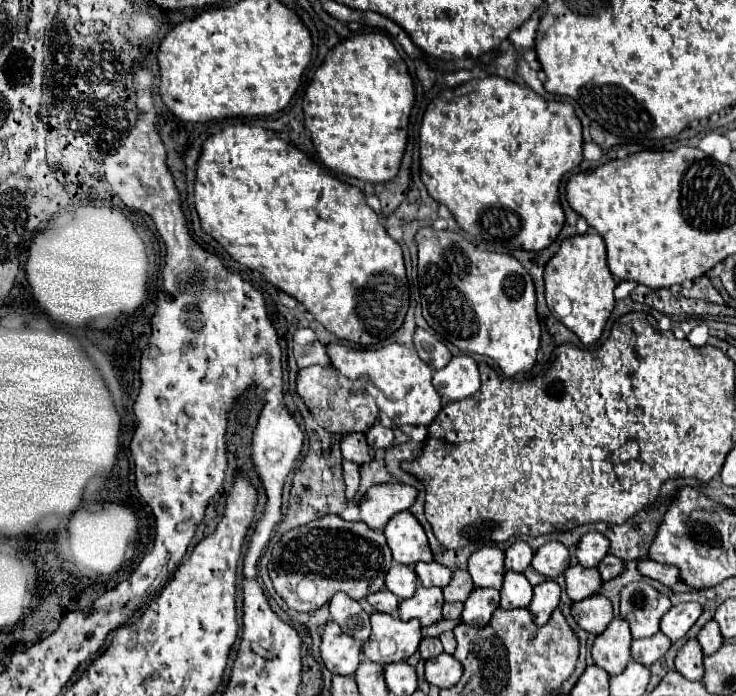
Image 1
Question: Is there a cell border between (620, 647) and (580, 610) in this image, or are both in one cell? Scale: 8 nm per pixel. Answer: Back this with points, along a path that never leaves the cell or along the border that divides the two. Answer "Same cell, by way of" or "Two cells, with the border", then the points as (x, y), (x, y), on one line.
Two cells, with the border (595, 635), (601, 634), (606, 629), (606, 626), (608, 626), (608, 624), (610, 624), (610, 622), (613, 619)

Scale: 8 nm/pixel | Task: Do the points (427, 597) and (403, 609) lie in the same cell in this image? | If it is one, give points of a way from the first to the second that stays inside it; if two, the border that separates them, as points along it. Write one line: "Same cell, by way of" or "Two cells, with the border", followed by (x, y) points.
Same cell, by way of (418, 609)

